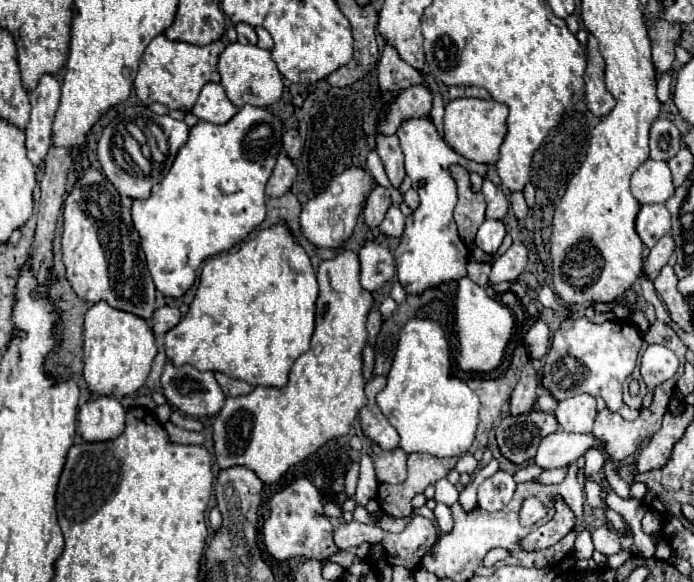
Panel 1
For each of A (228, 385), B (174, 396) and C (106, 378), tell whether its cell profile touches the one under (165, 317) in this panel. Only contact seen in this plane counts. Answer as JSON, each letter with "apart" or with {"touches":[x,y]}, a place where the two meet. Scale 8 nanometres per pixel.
{"A":"apart","B":"apart","C":{"touches":[152,329]}}

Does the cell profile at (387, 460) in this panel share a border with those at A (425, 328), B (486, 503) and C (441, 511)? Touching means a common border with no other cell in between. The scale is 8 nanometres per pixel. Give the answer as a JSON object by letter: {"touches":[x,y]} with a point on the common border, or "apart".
{"A":{"touches":[403,450]},"B":"apart","C":"apart"}

